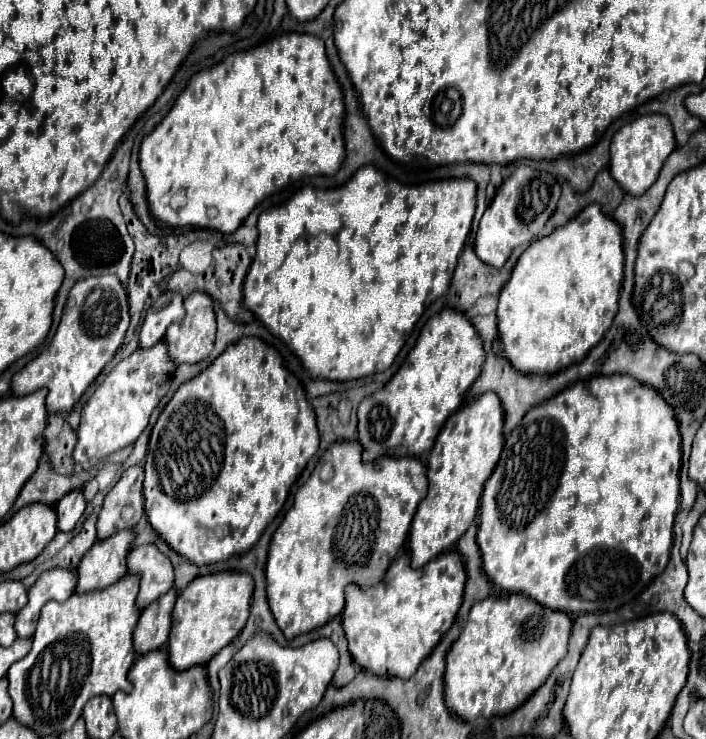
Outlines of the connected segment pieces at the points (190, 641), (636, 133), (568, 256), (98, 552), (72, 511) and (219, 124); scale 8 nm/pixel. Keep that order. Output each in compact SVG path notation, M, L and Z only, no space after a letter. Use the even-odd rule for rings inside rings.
M216 572L194 578L178 594L172 612L172 630L168 640L168 656L172 666L186 670L188 666L208 664L220 648L230 644L248 620L252 592L254 582L246 572Z
M648 114L622 126L610 144L610 174L620 188L632 196L644 194L658 178L658 172L670 152L676 148L674 128L666 114Z
M598 204L584 208L576 218L556 228L550 236L532 242L520 256L510 280L500 292L498 332L510 364L524 374L554 374L580 362L606 334L618 310L624 278L622 228Z
M132 528L120 530L106 540L98 540L92 550L88 550L78 564L78 586L76 592L102 590L122 578L126 570L126 558L136 540Z
M72 490L72 494L66 494L64 498L60 498L60 502L56 504L56 514L58 514L58 528L62 532L70 532L76 522L82 518L86 508L86 500L82 490Z
M298 32L282 33L264 44L230 54L220 64L194 74L188 82L186 92L182 92L176 98L174 108L154 128L154 132L150 132L144 138L140 168L146 178L148 204L152 206L152 214L156 214L156 218L160 218L164 226L196 226L196 228L214 228L220 232L234 232L260 200L280 190L282 186L300 180L304 176L334 176L340 170L340 164L344 160L344 134L342 134L344 116L346 116L346 106L344 106L342 88L330 68L330 62L324 52L324 42L320 42L320 38ZM300 36L304 36L306 42L300 44Z

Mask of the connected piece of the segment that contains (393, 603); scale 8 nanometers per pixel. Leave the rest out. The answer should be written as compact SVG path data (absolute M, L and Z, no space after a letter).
M456 550L436 556L420 570L410 566L410 554L400 554L392 560L378 584L370 588L348 584L342 628L354 662L376 676L410 678L450 630L456 612L462 606L464 586L466 566Z

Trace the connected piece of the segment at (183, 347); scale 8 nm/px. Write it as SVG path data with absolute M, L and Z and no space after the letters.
M192 292L184 298L184 308L186 316L168 328L164 340L176 364L196 364L204 360L214 346L216 318L212 298L204 292Z

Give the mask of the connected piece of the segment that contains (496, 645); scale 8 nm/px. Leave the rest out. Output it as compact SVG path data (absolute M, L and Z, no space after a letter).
M496 594L480 600L472 606L468 622L446 654L444 692L448 710L466 722L474 722L478 716L504 716L524 704L550 676L558 662L566 656L566 646L572 630L572 618L566 612L550 610L532 602L524 594Z

